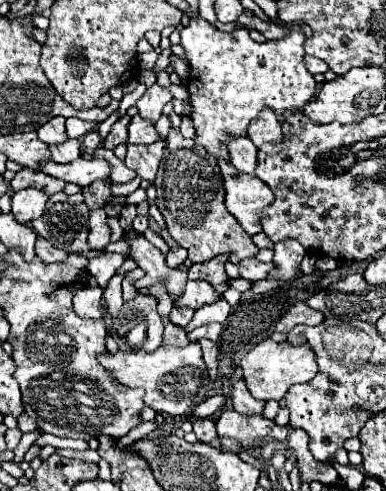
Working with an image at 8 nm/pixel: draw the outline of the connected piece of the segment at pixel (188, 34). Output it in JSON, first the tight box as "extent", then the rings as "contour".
{"extent":[180,17,316,159],"contour":[[[192,17],[180,35],[180,45],[190,63],[188,93],[194,109],[194,141],[216,159],[230,159],[230,137],[244,137],[248,123],[258,117],[264,107],[274,109],[274,113],[282,117],[284,111],[302,109],[316,93],[316,81],[304,65],[306,35],[302,29],[290,29],[290,33],[278,41],[256,43],[246,29],[222,33],[212,23]]]}

